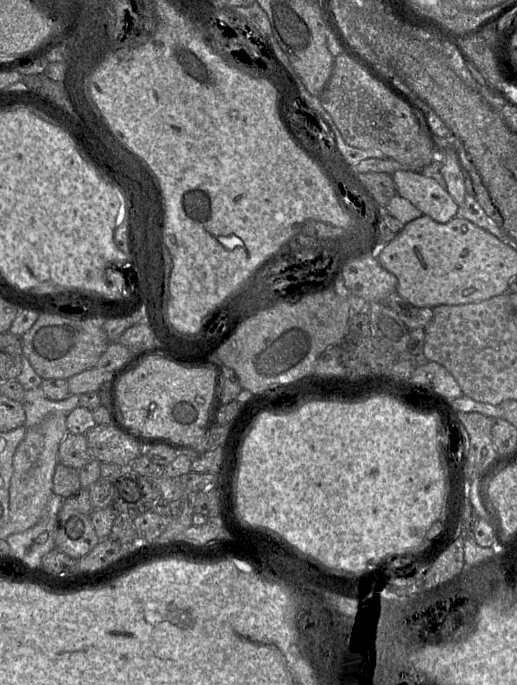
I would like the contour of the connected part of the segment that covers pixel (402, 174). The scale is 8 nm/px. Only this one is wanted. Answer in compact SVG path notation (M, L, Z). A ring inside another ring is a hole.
M398 170L392 175L399 196L407 199L422 214L439 223L456 217L458 204L437 181L413 171Z

